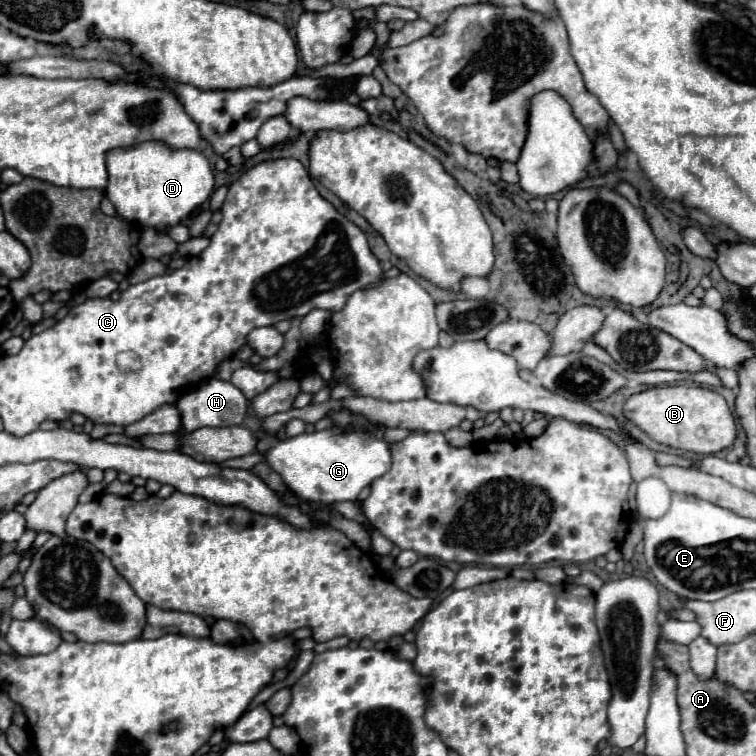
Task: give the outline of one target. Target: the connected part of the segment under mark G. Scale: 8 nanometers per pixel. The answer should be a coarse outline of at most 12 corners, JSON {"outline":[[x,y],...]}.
{"outline":[[323,429],[257,451],[305,501],[357,501],[391,469],[371,433]]}

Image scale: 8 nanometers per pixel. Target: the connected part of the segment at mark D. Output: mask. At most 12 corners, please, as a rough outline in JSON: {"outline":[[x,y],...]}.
{"outline":[[107,151],[117,215],[159,231],[211,197],[201,151]]}

